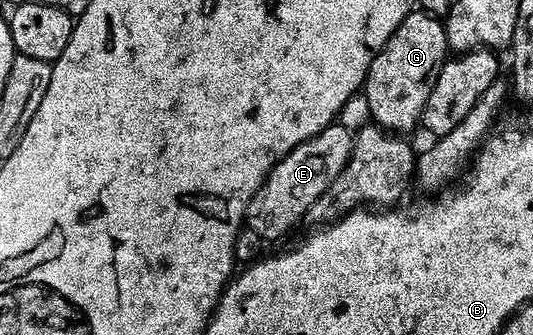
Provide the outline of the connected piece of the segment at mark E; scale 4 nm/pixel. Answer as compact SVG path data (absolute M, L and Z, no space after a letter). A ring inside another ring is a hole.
M332 123L317 135L305 139L305 143L293 147L289 155L272 167L261 188L253 195L247 208L246 228L257 231L264 243L281 240L290 231L291 225L306 218L308 207L318 199L321 191L325 191L325 187L329 187L331 178L341 175L351 154L352 144L352 130Z

